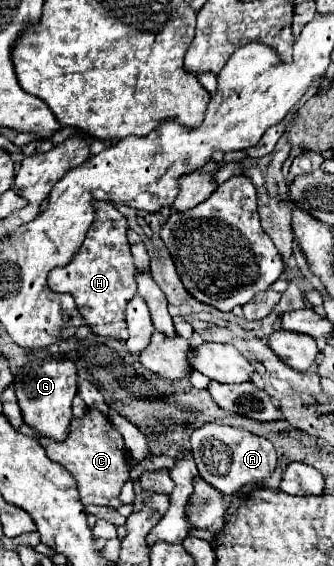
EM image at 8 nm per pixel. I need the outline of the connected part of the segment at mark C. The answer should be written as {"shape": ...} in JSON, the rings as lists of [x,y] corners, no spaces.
{"shape":[[[91,409],[85,413],[85,417],[71,419],[69,433],[63,441],[39,437],[39,443],[45,447],[51,461],[63,465],[73,475],[83,505],[107,505],[121,493],[121,487],[127,481],[129,473],[129,455],[123,437],[103,413]]]}

